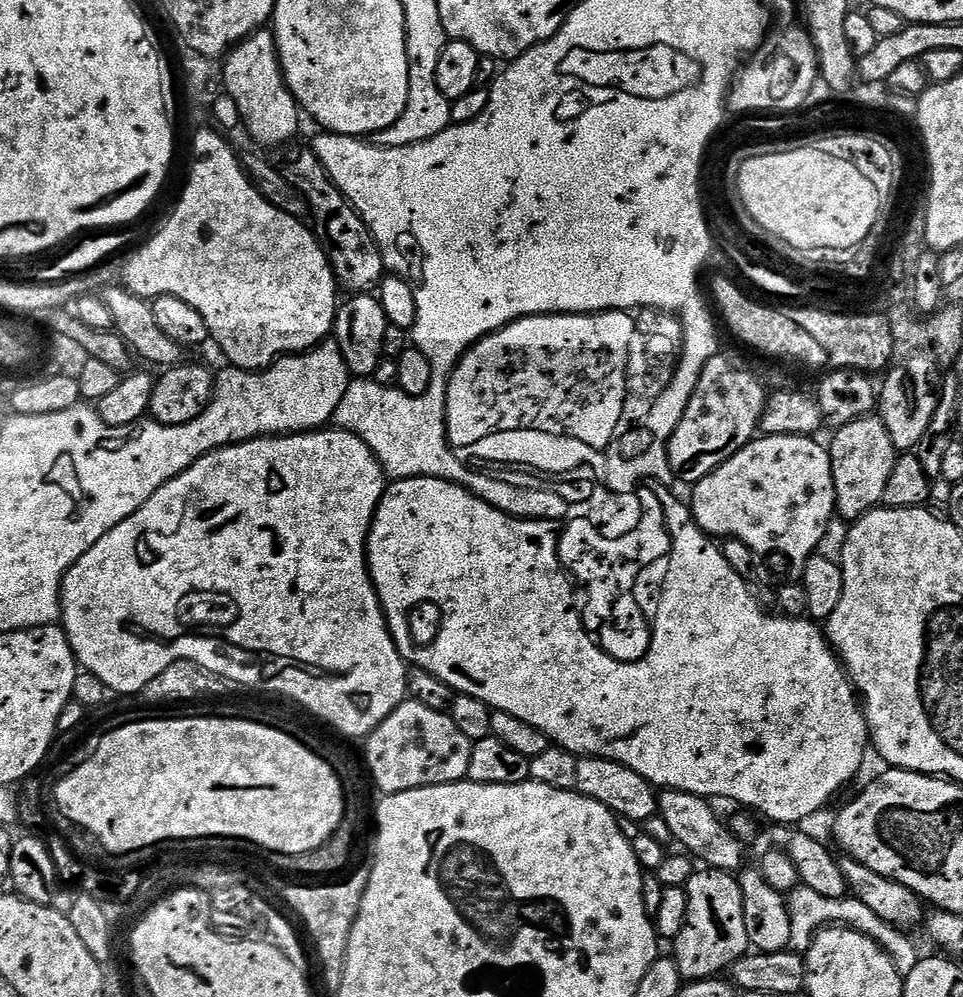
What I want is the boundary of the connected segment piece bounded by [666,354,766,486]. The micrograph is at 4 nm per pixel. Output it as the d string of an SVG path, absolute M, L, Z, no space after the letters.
M723 354L711 356L668 442L666 467L688 486L706 478L757 435L765 399L766 391L754 373L735 368Z

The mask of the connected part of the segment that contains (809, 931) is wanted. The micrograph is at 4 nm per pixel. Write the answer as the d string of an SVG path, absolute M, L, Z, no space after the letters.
M798 887L787 897L788 913L790 914L790 938L791 947L803 954L807 952L816 934L829 926L854 926L856 932L866 934L878 944L888 956L892 958L895 969L900 976L905 977L914 970L920 959L913 942L907 937L907 933L897 928L892 928L888 923L882 922L870 906L866 906L861 900L855 898L826 898L817 891L806 887Z

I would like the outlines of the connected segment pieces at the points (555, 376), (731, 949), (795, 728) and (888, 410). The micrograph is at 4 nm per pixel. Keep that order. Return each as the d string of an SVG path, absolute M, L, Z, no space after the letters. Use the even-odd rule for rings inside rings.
M599 312L592 320L544 320L540 316L523 316L500 328L490 336L476 343L473 348L461 356L456 363L456 369L448 380L448 397L446 398L446 418L448 423L448 442L455 444L472 444L472 440L480 440L480 436L488 436L488 432L496 432L502 428L537 428L546 430L547 433L567 433L578 436L590 444L598 446L607 443L612 435L612 428L616 425L616 417L620 415L621 397L628 388L628 378L625 373L627 358L629 357L629 336L632 335L631 321L624 320L624 313L611 316L609 312Z
M715 870L693 871L686 886L688 913L682 934L674 941L674 959L685 981L716 978L723 970L731 969L735 960L741 960L749 951L746 938L746 918L742 910L740 881L733 873ZM704 871L704 872L700 872Z
M640 471L634 477L634 482L630 482L630 490L618 496L620 506L616 508L612 508L612 504L608 506L610 518L614 516L616 520L624 520L622 522L624 542L618 544L618 540L616 542L598 540L596 532L592 534L592 540L590 540L594 542L594 546L586 546L585 541L578 542L578 552L586 552L586 556L578 556L564 564L565 570L572 572L572 578L575 581L569 596L568 576L560 572L560 536L556 533L558 524L555 519L522 520L518 516L507 516L505 512L490 506L461 484L452 484L449 480L439 480L429 476L392 480L384 489L384 496L380 499L376 517L372 519L372 528L368 531L368 572L372 576L372 584L376 588L380 605L384 607L384 617L388 620L390 634L398 646L400 655L411 667L430 670L430 674L442 678L442 682L449 684L453 693L478 698L495 711L514 714L514 718L522 718L522 722L530 722L534 730L542 730L542 734L546 734L549 741L557 748L574 752L580 758L600 756L603 760L618 762L634 770L634 774L642 774L642 778L646 778L660 790L689 792L705 798L717 796L720 800L733 800L734 803L741 804L744 807L741 809L751 810L753 813L761 812L773 825L803 825L803 820L808 820L815 812L822 811L859 774L860 767L864 764L864 751L869 751L870 737L858 693L852 687L852 681L848 679L848 674L844 671L839 656L829 644L821 625L808 618L793 618L783 614L764 616L765 609L753 598L748 583L738 574L738 570L734 570L734 566L730 566L730 562L726 562L723 547L696 525L691 507L685 501L683 504L672 492L663 496L660 493L664 488L663 482L655 480L650 475L652 474L649 471ZM638 492L648 494L648 500L650 500L642 504L642 510L640 510ZM671 544L672 568L670 564L667 575L656 574L660 582L658 588L651 587L650 581L646 578L638 578L636 584L632 586L634 598L638 598L640 608L643 610L640 620L644 630L646 632L655 630L655 647L650 648L646 658L638 664L636 654L624 654L624 642L622 642L622 648L618 648L616 636L624 626L626 626L624 630L626 634L636 634L640 632L640 628L636 624L638 610L632 610L632 622L626 622L630 616L626 610L628 608L626 600L622 600L624 614L620 616L614 614L616 612L616 582L622 582L624 580L622 576L634 578L636 574L636 572L622 572L622 570L644 568L646 560L644 558L638 560L636 558L638 554L646 554L649 562L654 562L654 558L663 561L667 557ZM626 554L630 554L630 560L626 558L614 560L614 556L626 556ZM659 599L664 600L664 612L658 613L654 621L651 608L659 606Z
M923 351L897 363L883 377L884 389L881 387L878 392L878 415L898 450L915 449L922 434L926 434L926 426L930 426L930 418L934 418L938 388L935 383L932 385L932 375L936 370L938 371L936 357L930 351Z

